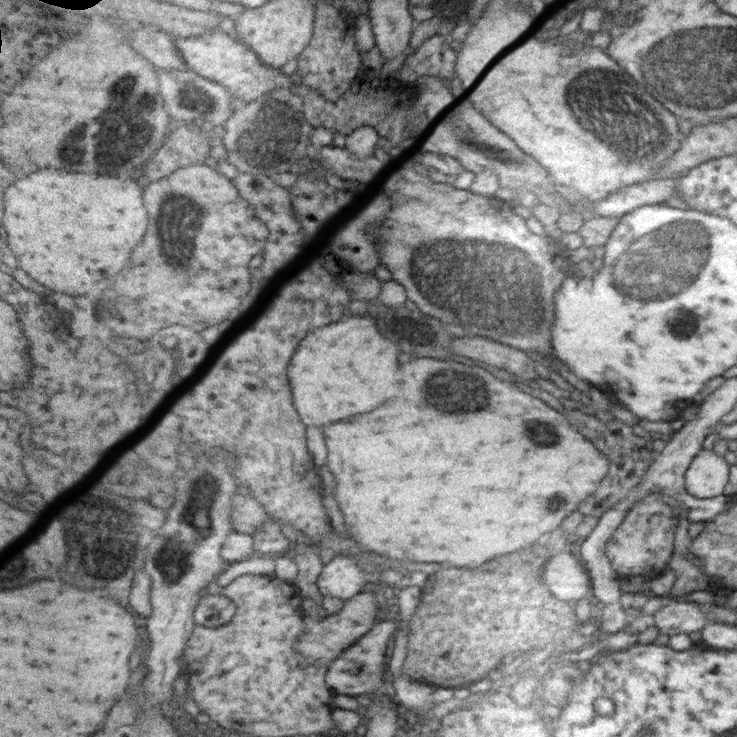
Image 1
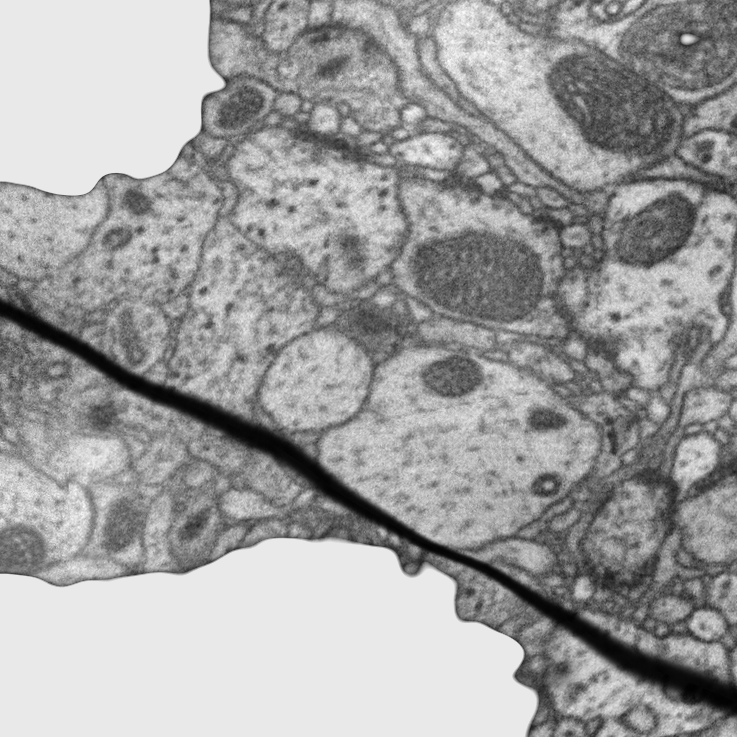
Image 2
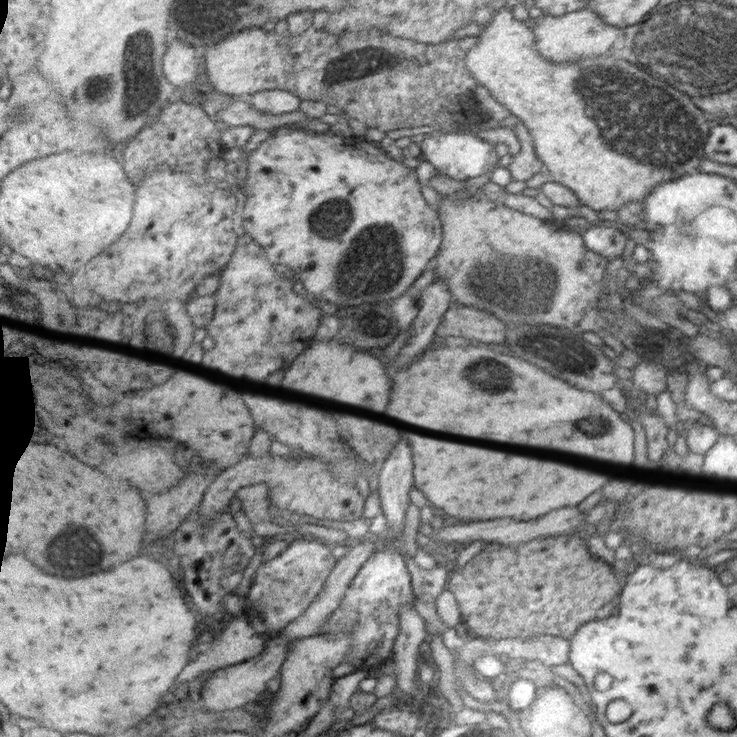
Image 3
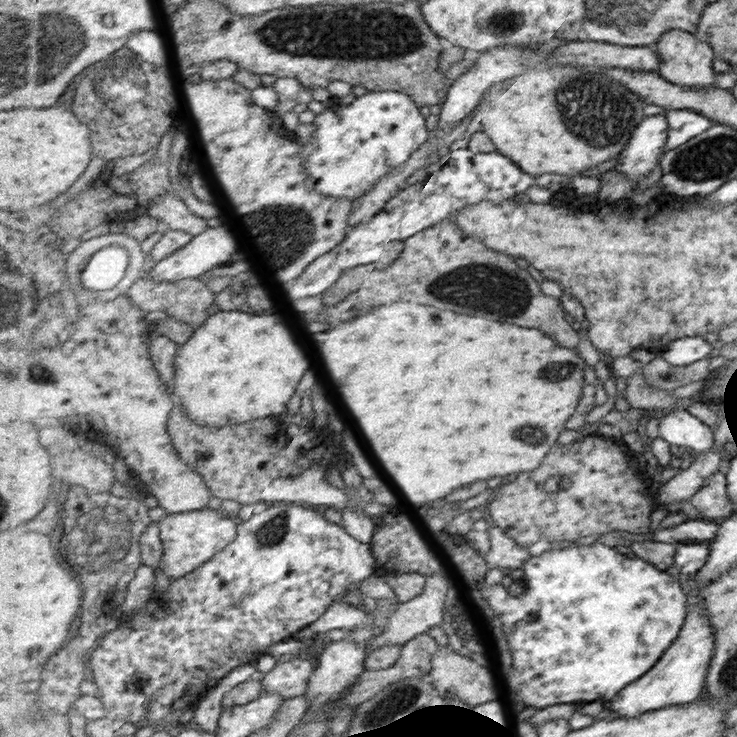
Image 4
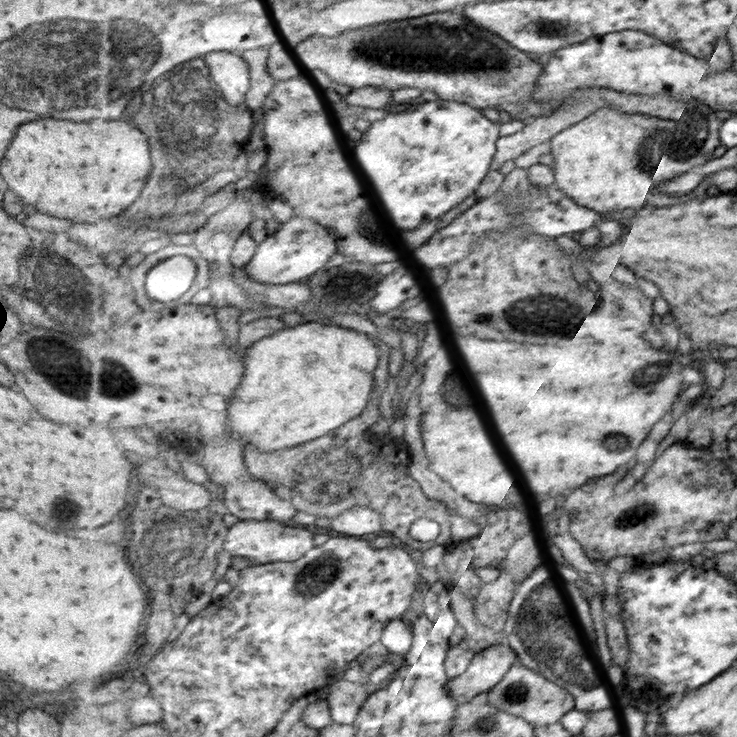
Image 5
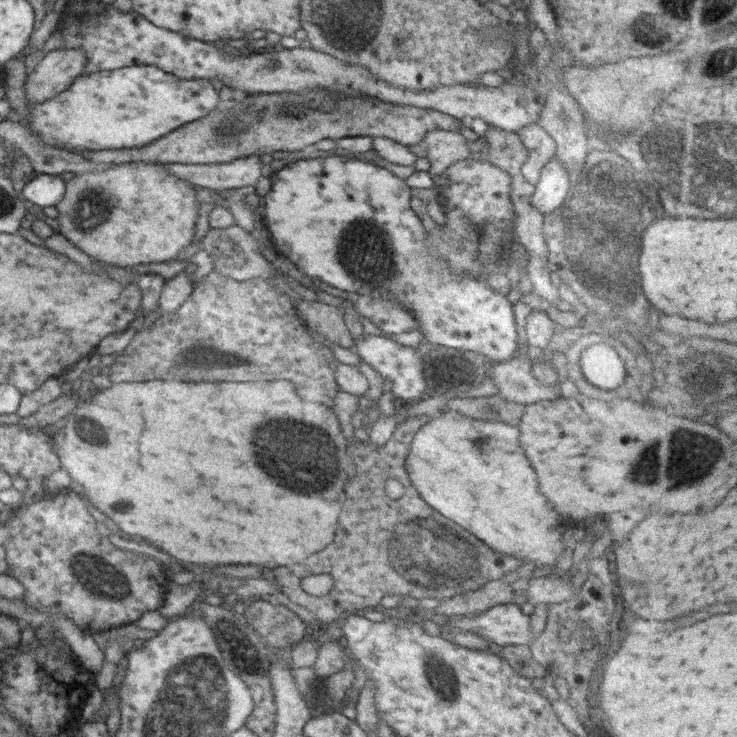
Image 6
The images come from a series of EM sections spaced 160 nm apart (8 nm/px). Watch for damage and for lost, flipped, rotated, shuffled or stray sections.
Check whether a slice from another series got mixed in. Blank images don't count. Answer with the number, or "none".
none

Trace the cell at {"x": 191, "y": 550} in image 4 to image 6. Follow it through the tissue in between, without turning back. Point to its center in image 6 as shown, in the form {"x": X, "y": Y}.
{"x": 506, "y": 625}

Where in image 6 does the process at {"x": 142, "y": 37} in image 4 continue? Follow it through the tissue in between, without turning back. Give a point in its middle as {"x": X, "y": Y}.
{"x": 551, "y": 188}

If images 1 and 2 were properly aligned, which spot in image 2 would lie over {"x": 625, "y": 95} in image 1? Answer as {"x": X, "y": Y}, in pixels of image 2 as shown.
{"x": 615, "y": 73}

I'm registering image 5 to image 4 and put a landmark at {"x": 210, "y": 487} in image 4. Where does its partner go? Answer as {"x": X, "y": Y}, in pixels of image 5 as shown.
{"x": 286, "y": 494}

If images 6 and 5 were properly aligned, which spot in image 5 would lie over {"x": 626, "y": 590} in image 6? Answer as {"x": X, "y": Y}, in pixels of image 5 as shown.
{"x": 120, "y": 497}

